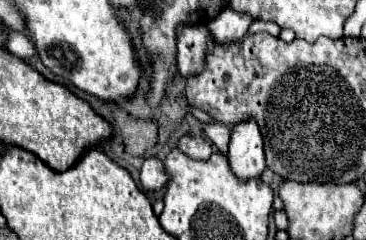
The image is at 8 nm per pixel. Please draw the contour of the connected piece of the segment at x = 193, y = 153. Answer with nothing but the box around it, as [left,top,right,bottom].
[176,135,212,159]

